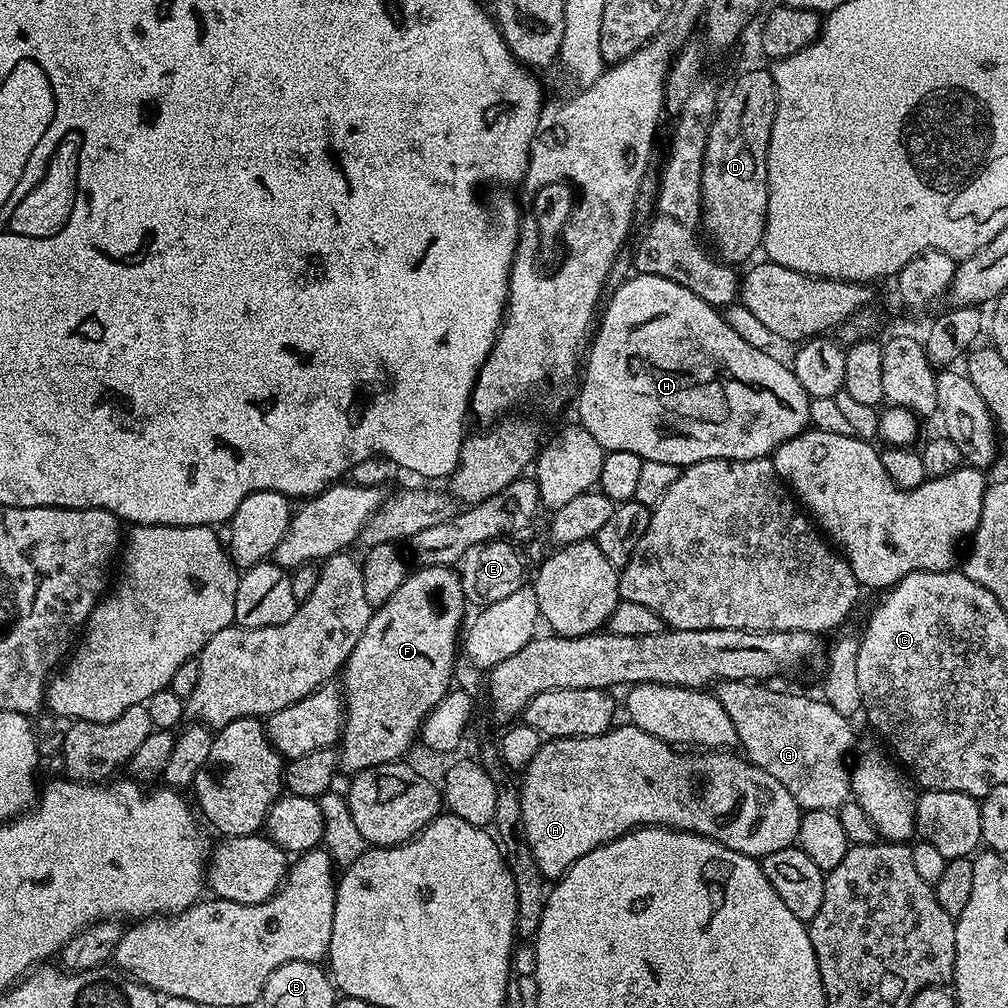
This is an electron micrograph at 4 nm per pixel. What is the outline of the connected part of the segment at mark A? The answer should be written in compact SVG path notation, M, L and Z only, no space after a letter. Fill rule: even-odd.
M624 722L621 728L613 726L607 732L597 736L567 736L557 740L545 739L527 768L523 769L524 781L520 780L518 784L521 802L520 828L523 840L529 844L530 850L533 851L534 861L538 864L538 870L545 878L559 878L567 872L570 866L574 866L574 862L578 862L578 858L590 854L590 850L608 844L622 834L633 832L635 828L649 826L663 826L674 828L678 832L693 832L699 836L709 836L711 840L718 841L719 844L730 850L741 852L753 858L763 858L774 854L774 850L793 847L798 838L798 826L802 815L800 804L794 802L794 794L790 794L790 790L786 790L786 786L782 786L782 782L778 782L778 778L770 778L770 774L766 774L766 770L762 770L743 755L737 754L735 756L736 754L732 750L677 751L673 745L667 744L665 740L654 738L654 734L646 734L631 722Z

